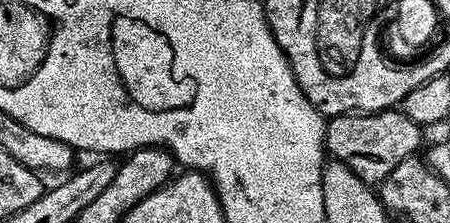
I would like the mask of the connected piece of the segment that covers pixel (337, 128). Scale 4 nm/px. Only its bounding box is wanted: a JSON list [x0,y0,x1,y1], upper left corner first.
[324,108,422,184]

